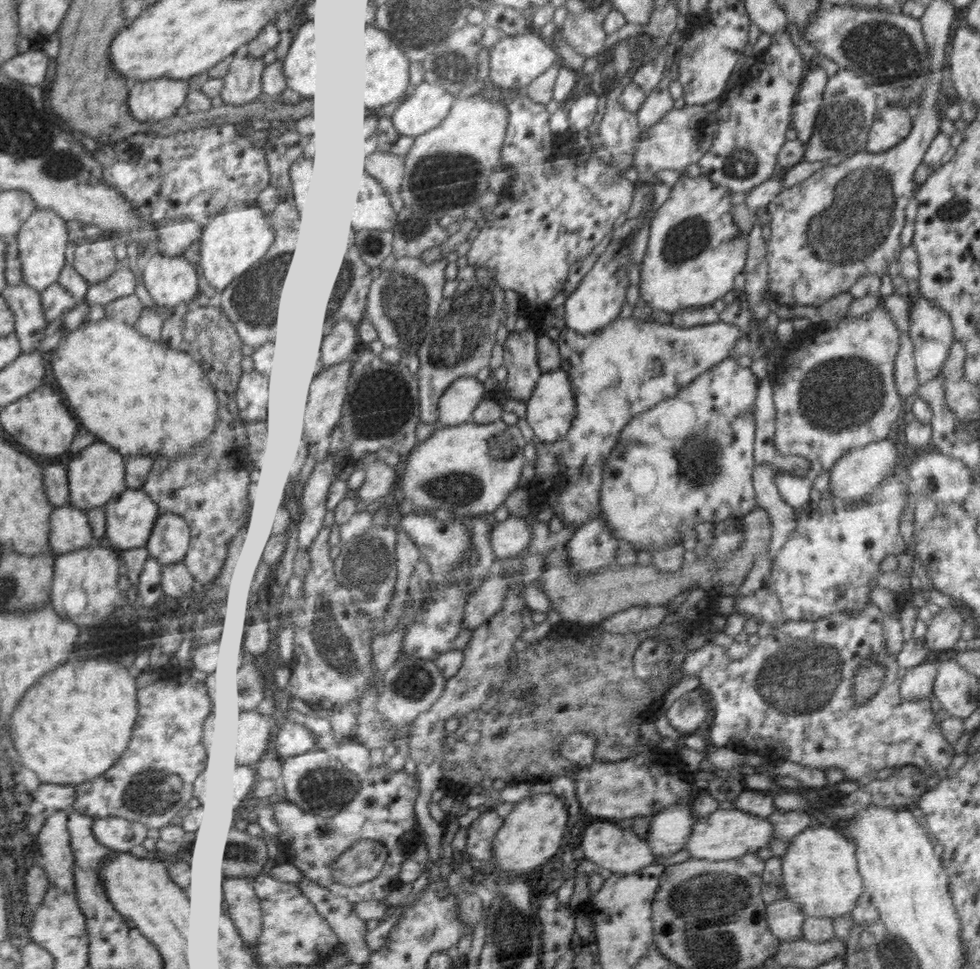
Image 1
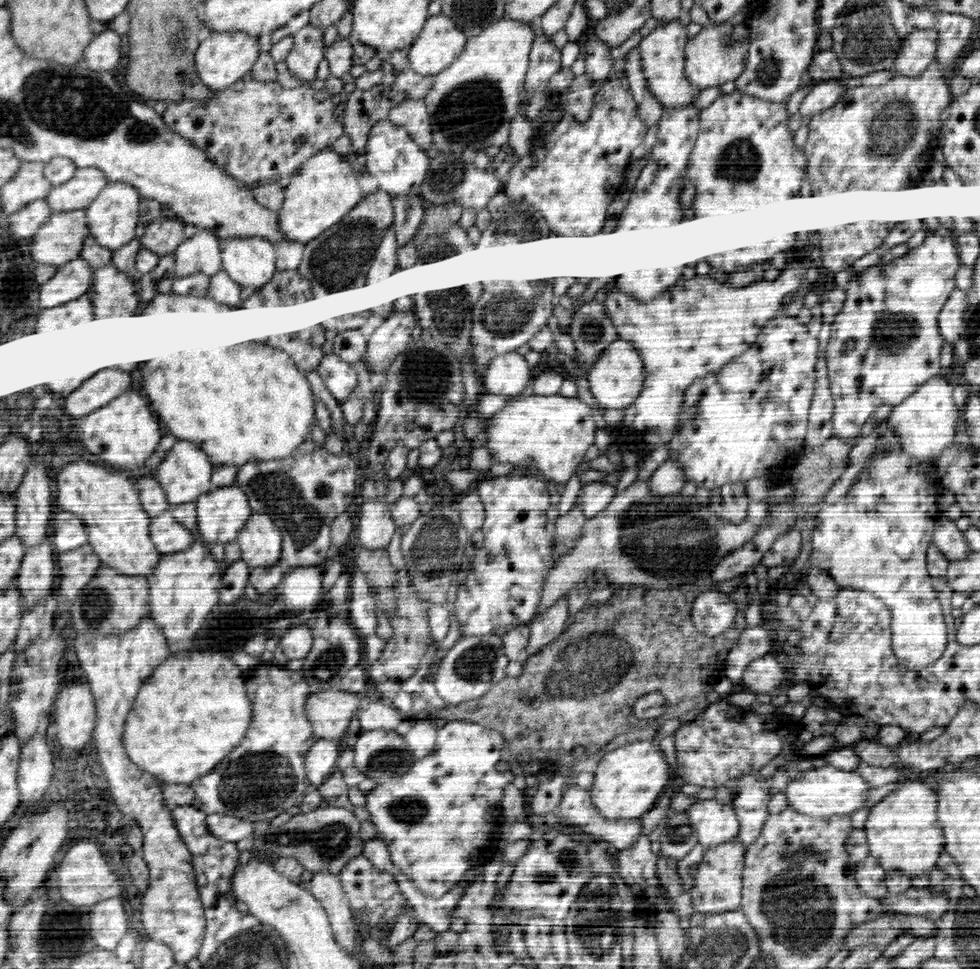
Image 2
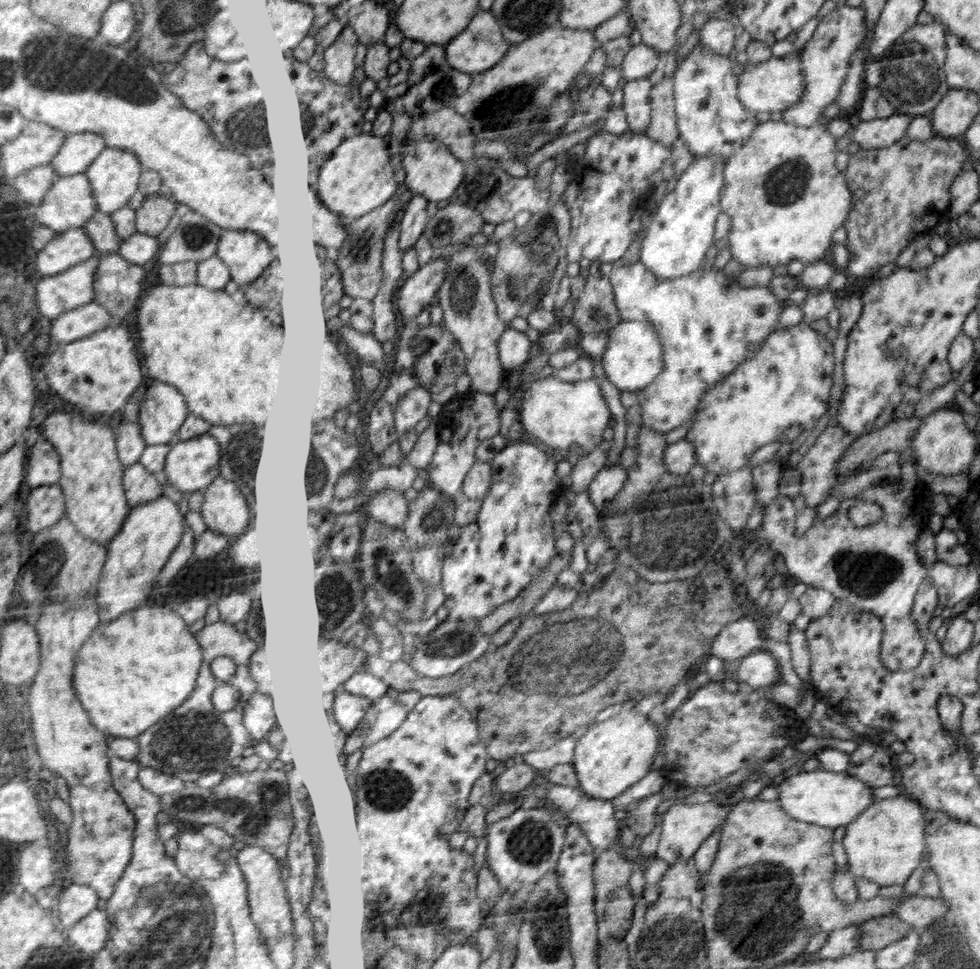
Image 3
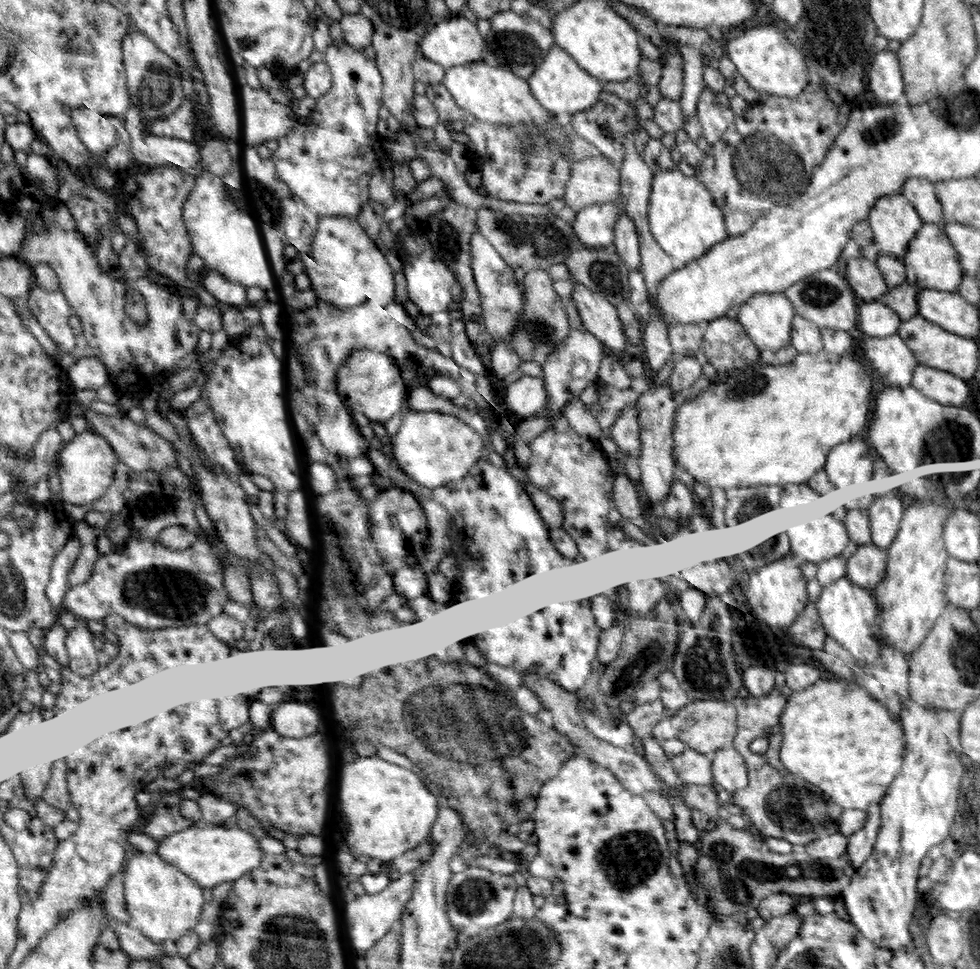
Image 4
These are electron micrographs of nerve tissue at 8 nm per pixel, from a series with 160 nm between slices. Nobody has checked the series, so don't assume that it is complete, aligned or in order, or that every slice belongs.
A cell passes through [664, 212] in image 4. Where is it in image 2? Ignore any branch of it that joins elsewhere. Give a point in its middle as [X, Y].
[327, 188]

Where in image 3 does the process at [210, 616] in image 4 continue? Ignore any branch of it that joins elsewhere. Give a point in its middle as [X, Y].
[875, 568]

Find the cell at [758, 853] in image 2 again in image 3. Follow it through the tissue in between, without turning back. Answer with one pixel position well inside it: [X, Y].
[769, 893]

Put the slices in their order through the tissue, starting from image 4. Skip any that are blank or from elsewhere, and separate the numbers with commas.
4, 3, 2, 1

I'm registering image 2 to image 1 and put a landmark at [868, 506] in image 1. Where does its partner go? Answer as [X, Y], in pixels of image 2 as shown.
[913, 447]

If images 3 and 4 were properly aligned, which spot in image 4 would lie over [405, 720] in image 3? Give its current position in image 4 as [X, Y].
[626, 781]

